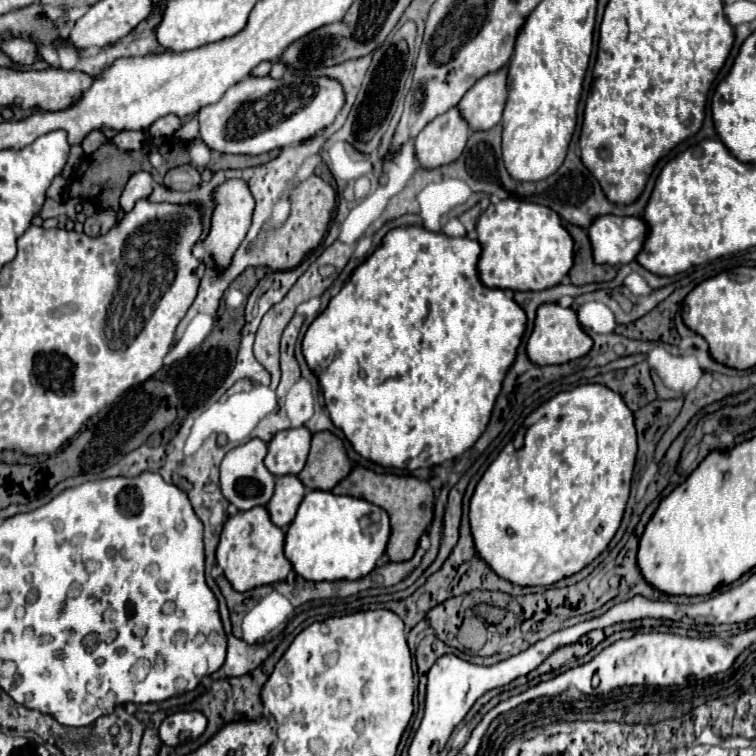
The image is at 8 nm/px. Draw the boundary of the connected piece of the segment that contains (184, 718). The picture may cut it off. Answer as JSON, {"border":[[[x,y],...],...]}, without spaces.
{"border":[[[176,712],[162,720],[160,738],[168,746],[178,746],[190,738],[198,738],[206,730],[206,718],[202,712]]]}

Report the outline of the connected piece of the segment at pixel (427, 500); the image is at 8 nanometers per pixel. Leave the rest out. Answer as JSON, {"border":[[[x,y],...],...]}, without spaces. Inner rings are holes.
{"border":[[[354,466],[350,470],[350,474],[332,488],[332,492],[368,500],[368,502],[372,502],[372,504],[376,504],[376,506],[380,506],[382,510],[388,512],[388,516],[390,516],[390,540],[388,540],[386,554],[388,554],[388,558],[392,562],[410,560],[416,546],[418,546],[416,536],[426,532],[426,528],[432,522],[434,492],[432,492],[428,482],[422,482],[422,480],[418,480],[414,476],[376,474],[374,470],[368,470],[364,466]]]}

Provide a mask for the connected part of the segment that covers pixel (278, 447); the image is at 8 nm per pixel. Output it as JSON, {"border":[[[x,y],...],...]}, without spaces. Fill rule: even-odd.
{"border":[[[304,426],[278,432],[268,442],[268,454],[264,458],[266,468],[274,476],[298,474],[306,464],[308,450],[310,450],[310,438],[312,434]]]}

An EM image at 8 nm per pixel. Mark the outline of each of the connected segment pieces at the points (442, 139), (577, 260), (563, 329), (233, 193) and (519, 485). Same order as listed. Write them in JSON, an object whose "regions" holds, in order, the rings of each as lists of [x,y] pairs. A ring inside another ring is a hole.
{"regions":[[[[458,106],[436,116],[416,136],[416,156],[424,168],[438,168],[454,162],[470,136],[470,126],[462,118]]],[[[566,224],[568,234],[574,240],[574,266],[568,272],[568,278],[574,286],[590,282],[608,282],[616,276],[616,268],[610,264],[596,264],[592,258],[592,246],[588,234],[582,228]]],[[[542,304],[536,312],[532,334],[526,342],[526,354],[532,364],[564,364],[576,358],[582,358],[592,348],[592,338],[582,330],[576,312],[572,308],[562,308],[558,304]]],[[[226,180],[224,184],[216,186],[214,188],[214,204],[216,206],[214,206],[212,220],[210,220],[210,232],[206,234],[204,240],[200,240],[192,246],[192,254],[198,260],[196,272],[200,272],[206,266],[208,260],[214,260],[214,264],[220,272],[224,268],[228,268],[228,264],[232,262],[234,252],[238,250],[238,246],[246,238],[246,232],[252,224],[254,196],[248,192],[248,184],[244,184],[244,180]]],[[[584,384],[556,394],[528,414],[524,426],[524,446],[516,450],[506,444],[476,484],[468,512],[470,532],[478,556],[500,578],[518,586],[550,586],[588,566],[616,534],[630,494],[636,428],[622,396],[602,384]]]]}

